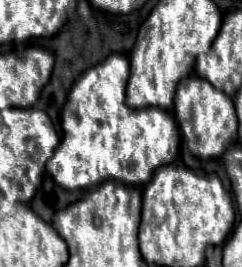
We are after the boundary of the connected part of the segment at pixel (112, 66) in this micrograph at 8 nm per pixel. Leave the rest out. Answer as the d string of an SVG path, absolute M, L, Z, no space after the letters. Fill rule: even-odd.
M111 54L73 84L61 114L63 140L47 162L47 172L61 188L91 188L111 178L139 186L147 184L159 166L175 160L181 142L175 118L161 108L129 108L125 104L127 78L129 58Z

